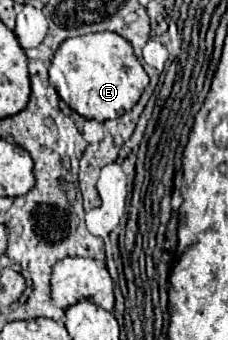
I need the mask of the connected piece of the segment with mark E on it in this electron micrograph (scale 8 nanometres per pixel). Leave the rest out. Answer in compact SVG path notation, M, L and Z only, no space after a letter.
M88 33L66 39L48 70L50 85L84 119L106 121L130 111L148 85L148 75L134 55L132 45L118 33Z

